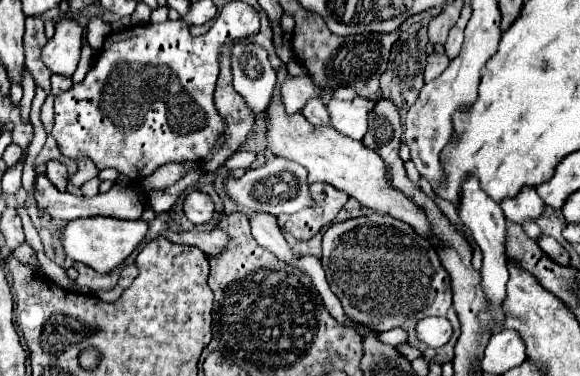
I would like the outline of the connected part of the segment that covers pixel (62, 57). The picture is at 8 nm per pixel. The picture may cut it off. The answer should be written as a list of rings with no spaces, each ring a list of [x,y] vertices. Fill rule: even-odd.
[[[64,18],[56,26],[56,34],[42,48],[41,59],[52,74],[72,76],[80,60],[82,28],[74,18]]]

